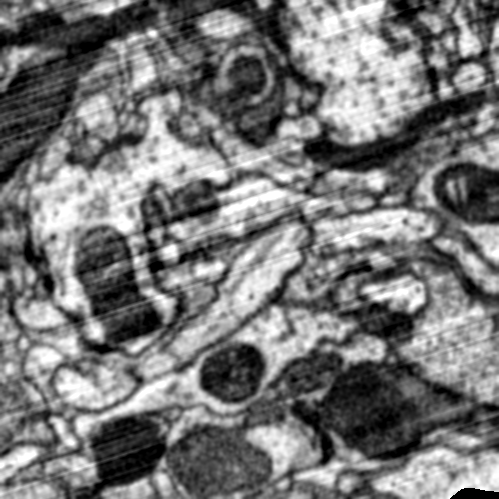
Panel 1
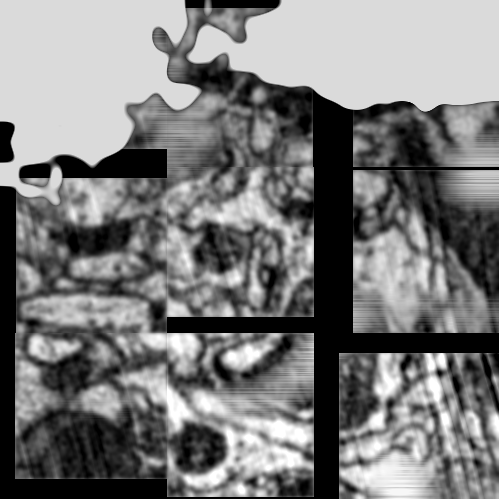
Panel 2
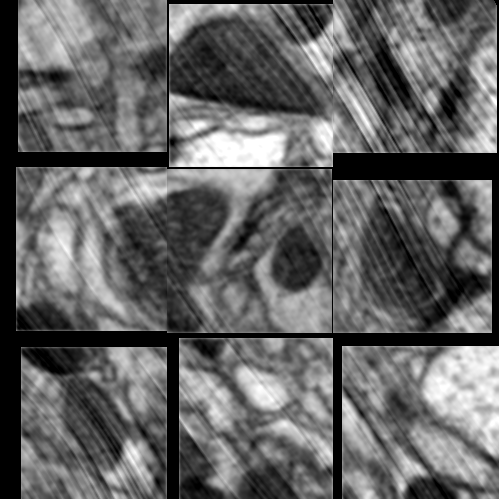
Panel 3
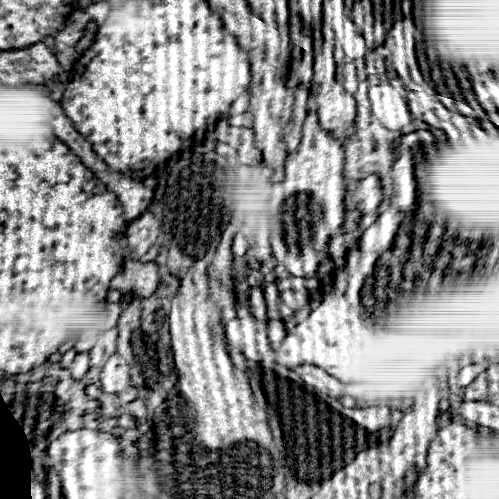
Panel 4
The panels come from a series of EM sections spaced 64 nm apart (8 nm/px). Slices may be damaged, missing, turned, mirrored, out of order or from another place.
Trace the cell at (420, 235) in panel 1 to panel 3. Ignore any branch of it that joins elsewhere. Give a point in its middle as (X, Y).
(347, 419)

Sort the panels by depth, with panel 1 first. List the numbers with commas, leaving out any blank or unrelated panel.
1, 2, 3, 4

